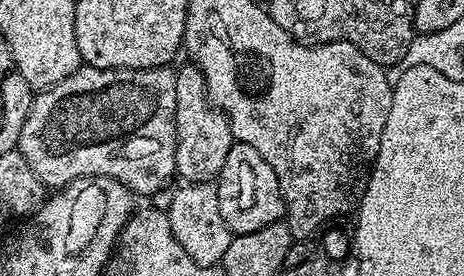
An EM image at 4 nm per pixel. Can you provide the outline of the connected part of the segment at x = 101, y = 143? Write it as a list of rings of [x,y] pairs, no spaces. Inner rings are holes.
[[[80,66],[72,76],[65,78],[57,86],[42,89],[32,99],[31,109],[25,118],[25,126],[21,126],[21,134],[17,151],[25,158],[25,162],[29,162],[29,170],[33,170],[33,174],[37,174],[37,178],[44,186],[51,190],[64,188],[66,184],[71,184],[75,180],[80,180],[86,176],[104,176],[105,178],[113,178],[121,182],[126,188],[133,189],[134,195],[151,196],[154,192],[159,192],[167,183],[170,182],[171,176],[176,175],[175,171],[175,147],[177,146],[177,130],[174,128],[170,119],[159,121],[155,117],[154,100],[159,103],[159,108],[163,112],[170,113],[173,108],[173,101],[177,94],[177,86],[175,85],[176,69],[171,66],[161,68],[142,68],[141,70],[133,70],[132,68],[89,68]]]

